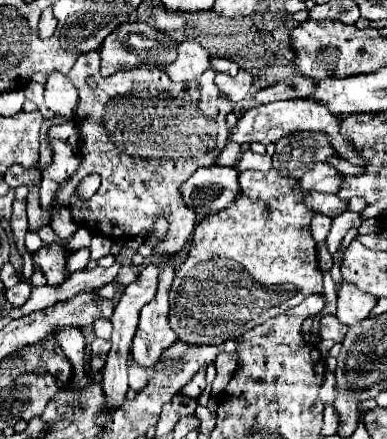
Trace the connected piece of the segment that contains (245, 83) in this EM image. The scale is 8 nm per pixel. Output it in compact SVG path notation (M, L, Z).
M244 69L238 71L236 79L232 79L232 77L224 75L224 73L216 73L216 79L214 79L216 87L220 89L220 93L226 99L230 99L232 103L240 103L246 97L252 81L254 81L254 77L248 71L244 71Z

